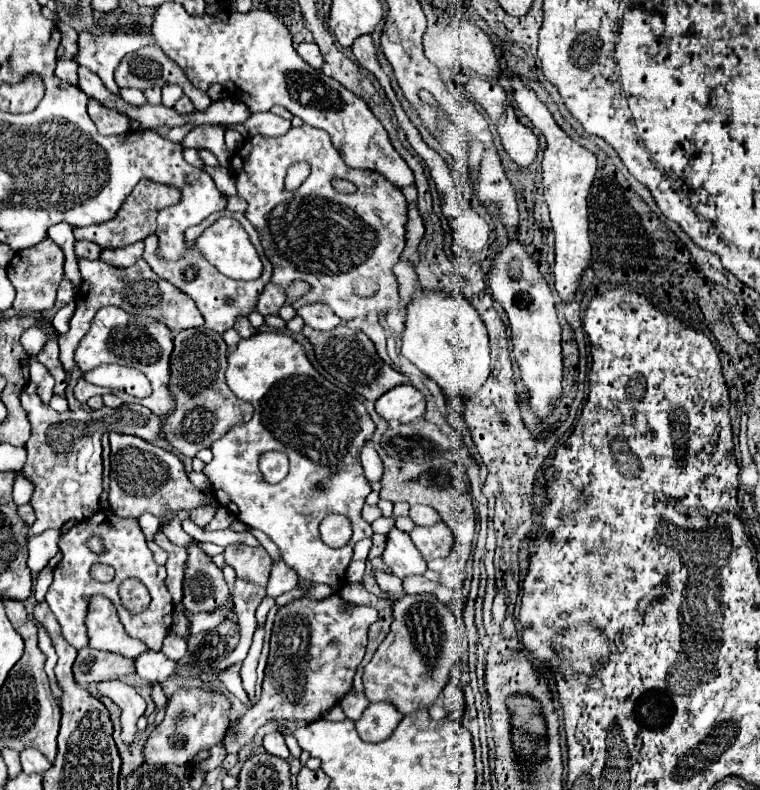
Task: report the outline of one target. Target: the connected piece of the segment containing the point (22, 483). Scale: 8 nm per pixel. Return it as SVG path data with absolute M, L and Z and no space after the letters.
M16 476L16 482L14 482L14 500L16 504L26 504L30 500L34 492L34 484L26 478L26 476Z

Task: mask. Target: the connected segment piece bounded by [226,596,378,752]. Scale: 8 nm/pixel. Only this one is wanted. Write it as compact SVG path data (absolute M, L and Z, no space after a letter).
M328 596L324 600L312 600L312 598L300 598L286 606L282 606L276 614L274 628L272 628L272 642L270 642L270 656L266 666L266 676L262 684L262 696L256 702L256 706L246 712L236 726L236 736L230 734L226 738L226 750L238 752L246 742L250 742L256 736L256 730L268 722L316 722L322 718L326 710L336 706L350 690L352 690L352 678L356 674L358 664L364 658L366 652L366 632L372 622L378 620L378 612L372 606L350 606L344 612L344 602L338 596Z

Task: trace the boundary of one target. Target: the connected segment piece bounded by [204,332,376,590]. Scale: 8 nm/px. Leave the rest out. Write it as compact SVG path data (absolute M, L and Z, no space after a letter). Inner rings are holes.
M258 332L248 340L240 340L236 352L228 356L226 380L236 396L254 406L254 416L248 424L234 426L224 438L212 444L214 458L210 464L206 464L204 474L214 486L214 494L240 522L244 522L248 528L262 530L278 546L284 562L296 570L300 588L320 582L338 590L352 560L354 544L366 536L372 536L370 524L362 520L362 506L372 488L360 464L360 448L366 440L370 440L376 424L368 416L364 404L328 382L306 358L304 346L288 334ZM270 450L284 452L290 460L288 476L276 486L268 484L258 468L260 454ZM334 512L340 512L352 520L354 534L344 548L330 548L320 540L318 526L328 514Z

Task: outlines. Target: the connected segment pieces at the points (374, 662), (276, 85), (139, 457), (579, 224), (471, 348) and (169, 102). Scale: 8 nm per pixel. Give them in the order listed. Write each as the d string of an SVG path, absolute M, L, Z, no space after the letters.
M374 570L378 586L396 596L394 622L378 646L374 658L364 666L364 694L370 702L390 702L402 714L418 708L430 708L448 682L450 668L458 662L458 630L456 620L446 604L432 594L406 594L402 582L384 570Z
M162 4L160 8L156 8L152 34L158 42L158 46L164 50L164 54L168 58L172 58L184 70L186 78L192 82L194 88L206 92L210 84L222 84L224 90L228 92L228 96L244 102L252 114L268 112L274 104L280 104L286 110L290 110L294 116L302 118L308 126L326 130L330 134L336 150L340 152L340 156L344 158L344 162L350 168L376 170L376 172L384 174L386 180L390 180L398 188L414 184L412 170L400 158L400 154L392 148L384 126L368 110L364 100L360 100L358 96L354 96L352 92L342 88L340 82L336 82L336 80L324 76L320 70L308 66L294 50L290 30L272 12L254 8L246 14L218 12L216 16L206 16L206 14L192 16L184 10L182 4Z
M110 432L110 510L116 512L118 516L130 516L138 518L144 512L150 512L158 518L162 518L168 510L194 510L200 508L202 504L214 504L220 506L218 502L206 498L200 490L196 490L186 472L182 462L178 460L176 454L162 450L154 444L148 444L142 438L136 436L126 436L118 432Z
M514 74L508 76L508 82L514 90L514 98L524 116L532 122L536 130L546 138L546 150L542 158L542 178L544 178L544 200L550 210L550 220L556 234L556 290L562 300L572 300L578 280L586 266L590 266L590 238L588 238L588 190L596 174L596 156L576 144L552 118L550 110L536 98L532 90L526 88L522 80Z
M418 290L404 310L406 322L402 334L402 356L434 380L442 394L462 398L474 396L488 378L490 370L488 332L474 306L464 296Z
M164 86L162 88L162 104L174 108L176 100L182 96L182 88L180 86Z

